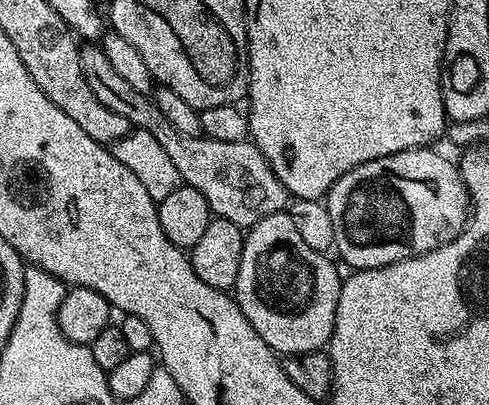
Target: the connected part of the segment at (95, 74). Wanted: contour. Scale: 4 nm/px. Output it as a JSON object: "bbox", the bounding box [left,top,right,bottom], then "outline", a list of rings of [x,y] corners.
{"bbox":[79,42,289,230],"outline":[[[84,42],[79,45],[82,78],[86,78],[90,90],[94,90],[94,98],[106,106],[106,110],[114,110],[114,114],[122,114],[133,129],[146,131],[166,150],[172,165],[178,170],[181,181],[187,187],[198,190],[202,198],[206,198],[208,208],[213,217],[234,222],[245,230],[252,227],[262,218],[272,213],[283,211],[289,203],[288,192],[279,182],[273,168],[264,160],[256,145],[242,142],[218,142],[209,140],[201,134],[191,136],[182,134],[170,126],[166,114],[158,110],[158,106],[149,97],[138,94],[134,86],[128,85],[115,70],[110,70],[103,47],[96,42]]]}

